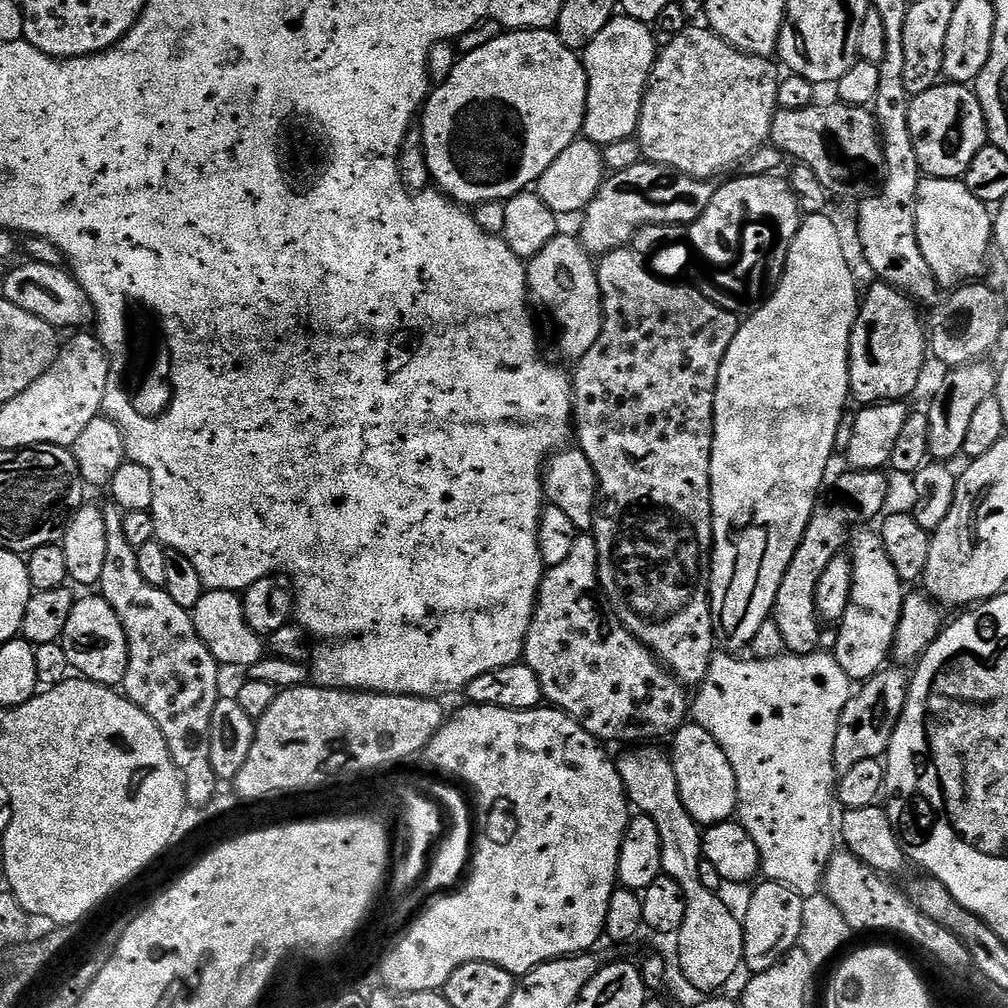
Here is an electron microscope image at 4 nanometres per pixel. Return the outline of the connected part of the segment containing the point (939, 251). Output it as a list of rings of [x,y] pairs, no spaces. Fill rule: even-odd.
[[[937,176],[921,179],[916,199],[916,237],[922,250],[922,258],[926,258],[930,266],[930,274],[934,274],[937,285],[941,289],[955,290],[966,284],[979,281],[989,267],[989,255],[994,248],[994,216],[989,205],[984,204],[964,185],[963,179],[947,180]]]

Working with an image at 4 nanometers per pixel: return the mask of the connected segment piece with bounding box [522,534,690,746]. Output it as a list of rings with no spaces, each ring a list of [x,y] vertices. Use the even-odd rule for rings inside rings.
[[[592,534],[577,535],[574,542],[574,550],[570,550],[570,554],[563,562],[558,562],[558,566],[548,568],[544,574],[544,581],[540,583],[540,593],[536,599],[536,613],[532,615],[530,622],[530,630],[528,637],[524,640],[523,663],[530,666],[530,670],[534,670],[534,674],[538,674],[538,682],[542,686],[542,694],[544,700],[553,708],[559,708],[561,712],[565,712],[567,716],[573,716],[591,736],[596,737],[601,742],[609,742],[608,740],[621,740],[624,746],[631,745],[633,742],[656,742],[659,736],[665,738],[671,737],[677,730],[683,728],[690,716],[690,696],[685,685],[681,684],[657,657],[645,646],[640,639],[634,634],[630,634],[630,630],[624,627],[622,621],[618,619],[615,612],[612,611],[600,586],[600,571],[598,570],[598,550],[596,549],[596,538]]]

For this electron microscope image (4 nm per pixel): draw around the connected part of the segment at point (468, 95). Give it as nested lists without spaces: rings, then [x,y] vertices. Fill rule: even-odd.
[[[529,28],[527,30],[504,30],[501,36],[485,42],[481,48],[473,50],[469,56],[464,56],[452,68],[452,73],[445,78],[444,84],[431,89],[430,95],[424,102],[422,120],[424,116],[424,160],[428,163],[428,172],[437,189],[443,192],[450,200],[465,206],[475,206],[486,202],[499,200],[507,202],[519,192],[527,192],[540,179],[542,174],[583,133],[584,115],[586,114],[586,98],[588,97],[588,79],[584,69],[584,61],[573,49],[568,48],[560,41],[555,31],[547,28]]]

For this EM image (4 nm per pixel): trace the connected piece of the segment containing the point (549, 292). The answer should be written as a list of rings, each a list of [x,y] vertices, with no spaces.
[[[557,234],[553,240],[546,242],[534,259],[527,261],[528,270],[528,290],[533,301],[536,300],[552,315],[552,320],[556,323],[556,328],[560,333],[556,336],[556,348],[571,362],[580,361],[598,342],[598,334],[602,334],[604,325],[604,298],[600,294],[598,278],[596,277],[596,264],[593,257],[588,255],[588,251],[580,245],[579,239],[575,235],[564,236]]]

